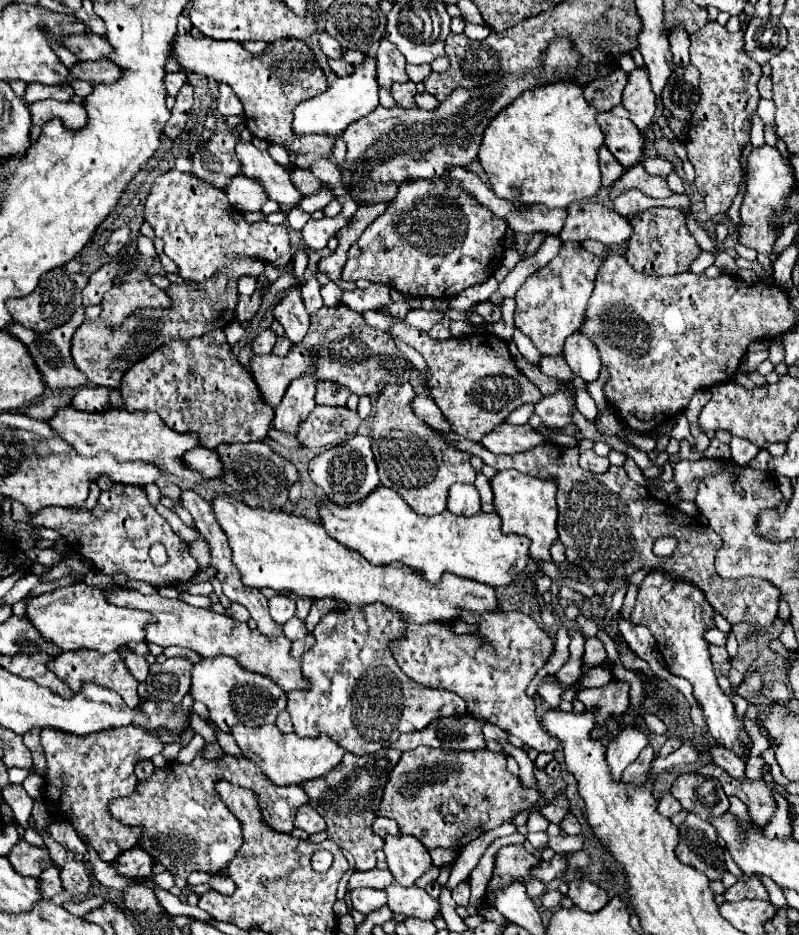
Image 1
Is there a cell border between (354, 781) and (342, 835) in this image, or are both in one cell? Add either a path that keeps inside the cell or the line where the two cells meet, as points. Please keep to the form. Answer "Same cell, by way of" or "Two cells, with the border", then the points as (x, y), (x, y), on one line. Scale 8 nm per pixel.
Same cell, by way of (346, 827)

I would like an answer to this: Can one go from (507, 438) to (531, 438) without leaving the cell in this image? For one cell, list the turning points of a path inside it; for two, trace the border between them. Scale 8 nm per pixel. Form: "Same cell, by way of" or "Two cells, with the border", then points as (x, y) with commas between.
Same cell, by way of (519, 438)

